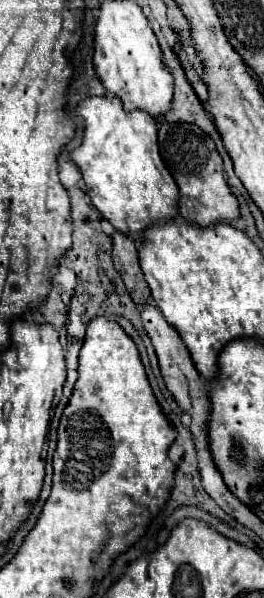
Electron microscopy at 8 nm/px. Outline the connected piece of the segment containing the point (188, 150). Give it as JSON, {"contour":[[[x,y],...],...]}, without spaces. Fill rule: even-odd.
{"contour":[[[161,123],[159,125],[161,157],[179,187],[179,215],[201,227],[233,221],[239,217],[239,203],[227,187],[223,175],[223,161],[211,137],[189,123]]]}

